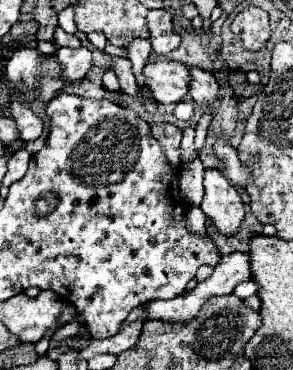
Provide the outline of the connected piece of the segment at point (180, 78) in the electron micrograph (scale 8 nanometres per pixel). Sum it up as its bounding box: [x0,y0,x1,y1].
[144,60,190,104]

